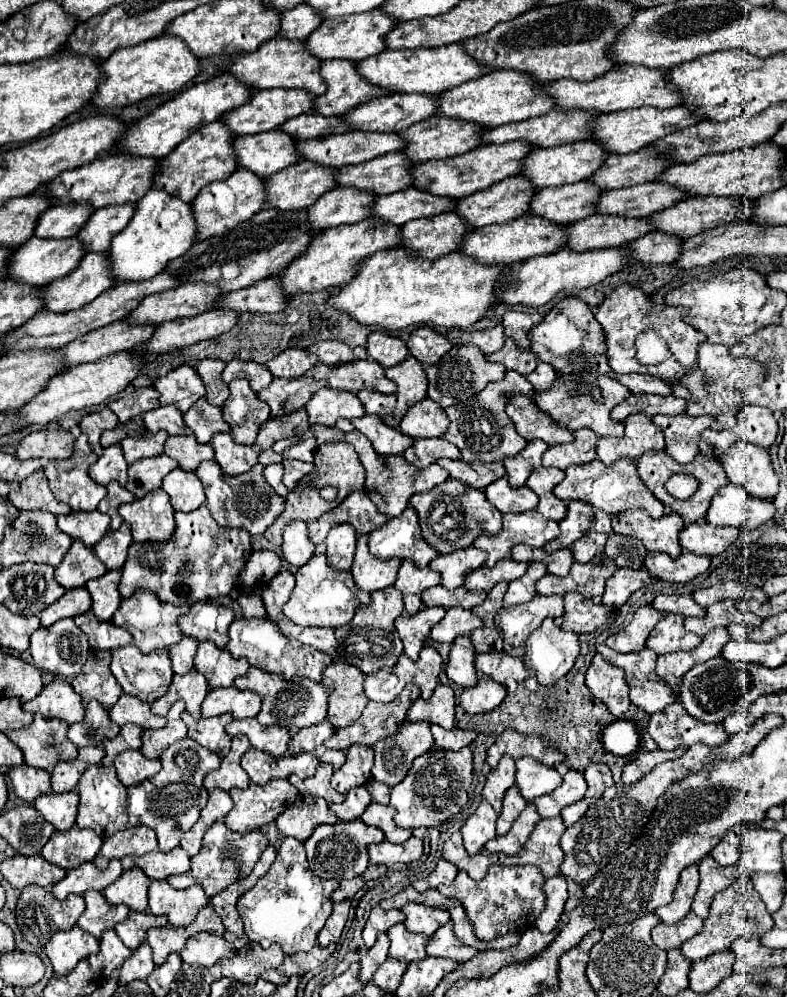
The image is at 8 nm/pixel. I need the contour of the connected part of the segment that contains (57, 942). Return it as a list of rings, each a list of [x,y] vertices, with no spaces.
[[[79,927],[55,933],[45,945],[45,953],[57,975],[71,973],[81,959],[97,951],[99,951],[99,941]]]

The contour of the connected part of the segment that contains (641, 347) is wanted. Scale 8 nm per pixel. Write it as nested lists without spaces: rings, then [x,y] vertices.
[[[619,285],[599,307],[595,319],[607,335],[607,361],[615,373],[647,373],[663,379],[675,397],[689,399],[681,377],[695,369],[697,349],[707,337],[683,321],[685,309],[657,305],[639,287]]]

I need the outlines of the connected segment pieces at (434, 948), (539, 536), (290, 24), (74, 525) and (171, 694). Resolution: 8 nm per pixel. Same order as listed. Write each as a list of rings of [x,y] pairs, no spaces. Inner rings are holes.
[[[445,923],[441,929],[437,929],[437,933],[429,939],[427,945],[427,955],[431,957],[445,957],[445,959],[453,959],[459,963],[469,961],[473,955],[477,955],[477,949],[463,945],[455,933],[453,933],[453,923]]]
[[[537,511],[505,513],[503,529],[497,535],[481,535],[473,541],[475,547],[487,551],[487,567],[493,567],[499,559],[509,557],[511,547],[525,543],[529,547],[543,547],[553,541],[559,533],[559,525],[551,519],[541,517]]]
[[[297,5],[285,13],[281,13],[281,31],[279,35],[287,39],[307,39],[317,27],[321,27],[323,19],[309,9],[309,5]]]
[[[73,511],[69,515],[59,515],[57,527],[69,537],[81,539],[87,547],[91,547],[107,533],[109,517],[101,511]]]
[[[191,671],[187,675],[173,675],[173,681],[165,693],[165,697],[151,703],[151,711],[155,715],[167,715],[171,705],[175,701],[183,701],[189,715],[193,719],[201,717],[201,703],[209,691],[209,685],[205,677],[197,671]]]

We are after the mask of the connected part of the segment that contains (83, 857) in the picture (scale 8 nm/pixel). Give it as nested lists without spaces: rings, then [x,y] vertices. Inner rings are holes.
[[[71,827],[69,831],[55,831],[41,849],[41,855],[49,863],[69,871],[81,863],[93,861],[101,845],[103,839],[93,829]]]

